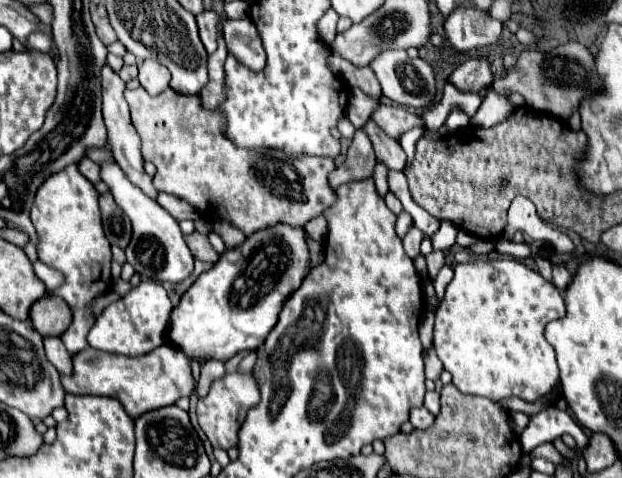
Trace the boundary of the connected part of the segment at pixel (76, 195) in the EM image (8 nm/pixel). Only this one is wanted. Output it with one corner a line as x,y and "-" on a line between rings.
67,165
65,169
53,173
45,183
37,189
35,203
31,207
31,221
37,229
41,239
37,251
39,259
53,269
59,269
65,275
65,285
51,291
65,301
69,301
73,309
73,323
61,335
67,351
73,355
87,347
87,333
95,323
95,317
87,309
93,297
109,291
111,283
111,247
103,233
101,213
97,205
99,193
95,191
93,183
81,175
77,165

